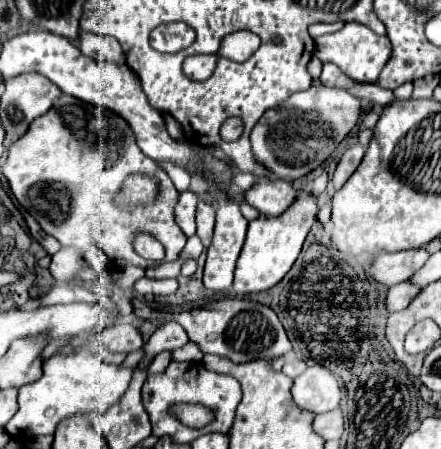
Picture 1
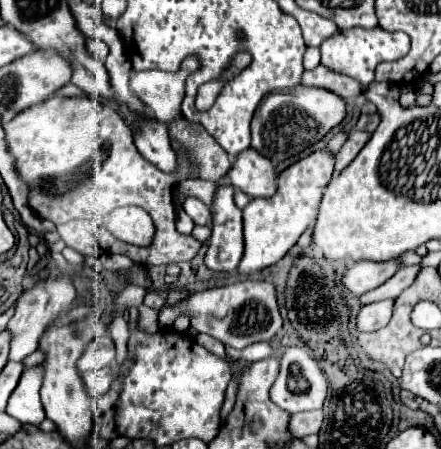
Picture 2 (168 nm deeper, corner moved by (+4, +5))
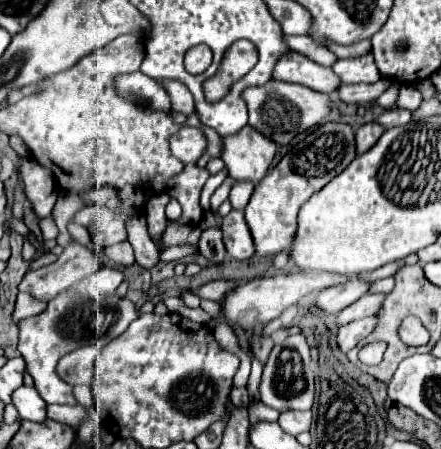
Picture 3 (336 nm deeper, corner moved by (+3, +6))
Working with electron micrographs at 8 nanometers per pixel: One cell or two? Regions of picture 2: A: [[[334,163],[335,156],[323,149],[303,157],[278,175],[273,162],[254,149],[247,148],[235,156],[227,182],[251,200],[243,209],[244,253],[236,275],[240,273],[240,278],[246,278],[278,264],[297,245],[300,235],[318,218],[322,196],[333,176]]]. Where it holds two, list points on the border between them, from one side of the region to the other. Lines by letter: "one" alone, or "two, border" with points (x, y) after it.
A: two, border (279, 175), (276, 181), (275, 192), (271, 196), (250, 199)

